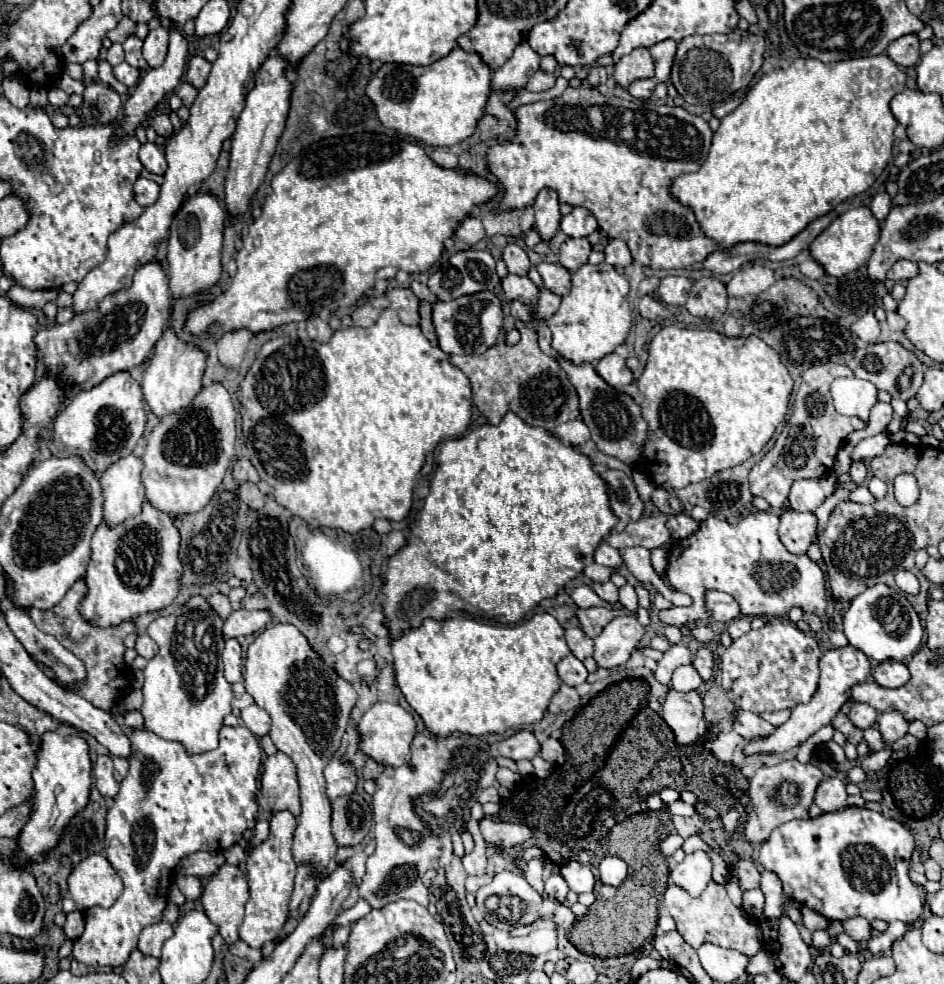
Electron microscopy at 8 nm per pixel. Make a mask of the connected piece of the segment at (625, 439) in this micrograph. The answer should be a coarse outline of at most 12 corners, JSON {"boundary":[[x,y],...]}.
{"boundary":[[538,326],[542,352],[556,358],[580,396],[598,450],[634,466],[650,432],[640,406],[570,364]]}

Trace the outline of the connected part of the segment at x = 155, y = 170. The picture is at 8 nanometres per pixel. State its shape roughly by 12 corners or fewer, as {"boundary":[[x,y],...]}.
{"boundary":[[146,142],[140,148],[140,162],[152,174],[166,172],[164,152]]}

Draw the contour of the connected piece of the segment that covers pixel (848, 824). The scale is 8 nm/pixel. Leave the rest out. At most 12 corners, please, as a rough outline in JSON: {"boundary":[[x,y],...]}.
{"boundary":[[868,808],[778,826],[760,864],[828,920],[912,924],[914,836]]}

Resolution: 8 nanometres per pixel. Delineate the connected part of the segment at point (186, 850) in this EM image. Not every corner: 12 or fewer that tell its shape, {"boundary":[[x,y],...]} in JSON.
{"boundary":[[246,726],[190,756],[130,730],[106,814],[124,882],[72,956],[122,966],[162,920],[178,862],[252,830],[262,748]]}

